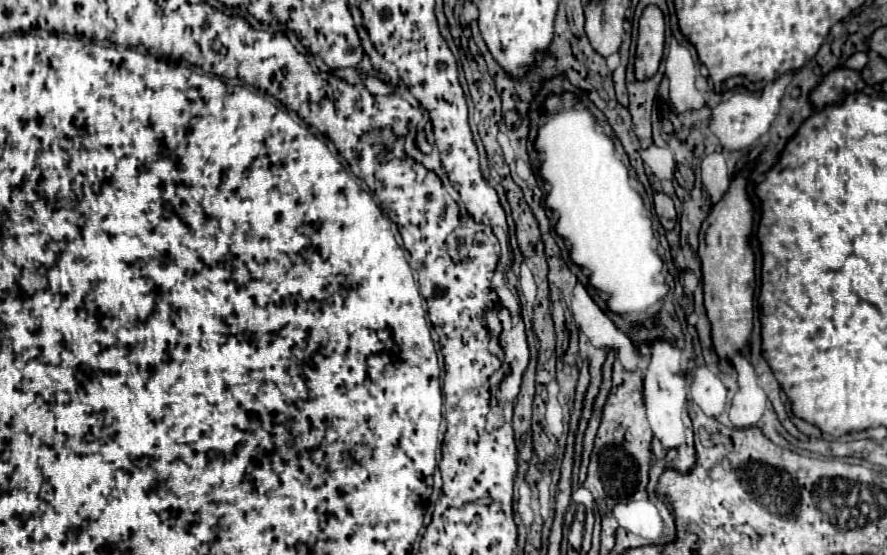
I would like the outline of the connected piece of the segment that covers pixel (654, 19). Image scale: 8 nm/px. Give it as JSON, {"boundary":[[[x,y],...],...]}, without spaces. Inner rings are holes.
{"boundary":[[[648,6],[640,18],[634,74],[648,80],[656,74],[664,50],[664,16],[658,6]]]}

